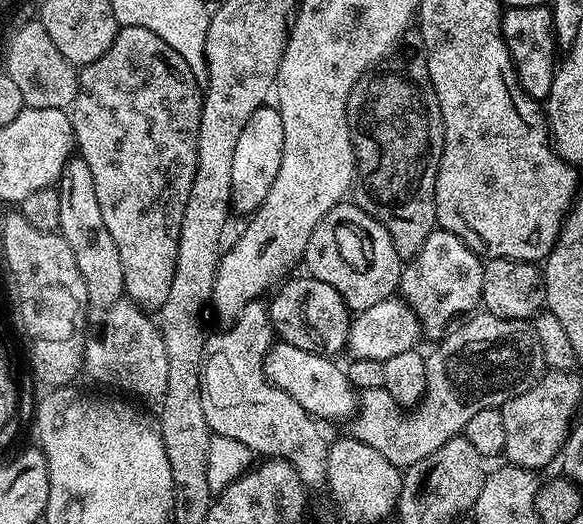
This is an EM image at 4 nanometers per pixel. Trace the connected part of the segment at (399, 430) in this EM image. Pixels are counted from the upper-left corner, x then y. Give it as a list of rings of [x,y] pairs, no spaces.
[[[479,310],[459,323],[434,345],[435,353],[427,356],[425,394],[414,408],[402,408],[387,388],[374,388],[358,393],[357,415],[350,421],[350,435],[373,447],[400,470],[412,468],[414,464],[421,462],[421,458],[429,458],[429,454],[441,450],[445,442],[462,433],[473,414],[490,408],[502,409],[503,405],[517,398],[517,394],[525,394],[525,390],[532,388],[543,377],[547,368],[541,342],[528,321],[497,318],[486,310]]]

